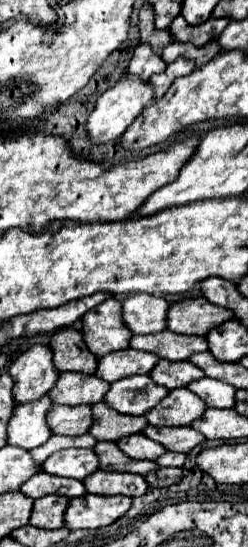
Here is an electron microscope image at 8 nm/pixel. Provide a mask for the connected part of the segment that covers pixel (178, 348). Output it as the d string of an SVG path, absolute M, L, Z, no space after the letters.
M161 331L155 335L135 335L131 347L139 351L149 351L169 361L183 361L195 353L207 351L207 339L197 335L179 335L173 331Z

